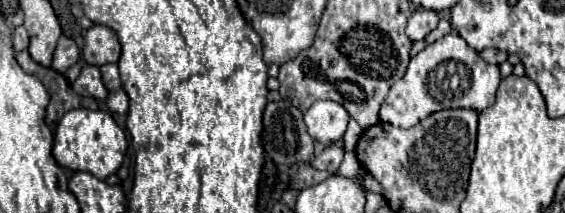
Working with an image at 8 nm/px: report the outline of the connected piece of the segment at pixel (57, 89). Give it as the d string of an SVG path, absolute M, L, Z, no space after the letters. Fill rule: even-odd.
M20 51L16 53L16 61L18 65L26 71L26 73L32 73L40 79L40 83L46 87L48 95L50 95L50 103L48 103L48 109L46 109L46 123L48 127L54 129L54 125L60 121L60 117L64 113L68 113L70 109L76 109L82 105L82 97L78 97L70 83L66 81L66 77L62 73L56 73L52 67L42 67L38 65L36 61L32 61L30 53L28 51Z

